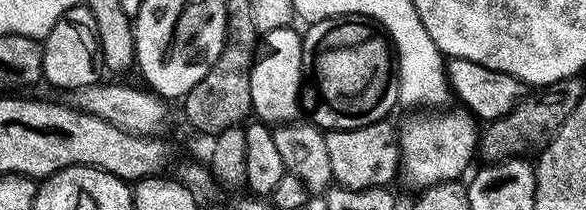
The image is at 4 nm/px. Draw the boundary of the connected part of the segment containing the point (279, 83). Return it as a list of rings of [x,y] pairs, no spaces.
[[[295,27],[279,28],[263,33],[258,44],[256,61],[252,63],[252,73],[250,74],[250,98],[252,99],[253,113],[263,123],[269,126],[279,126],[295,121],[299,112],[302,112],[302,77],[304,67],[302,66],[302,46],[304,41],[301,33],[295,32]]]

